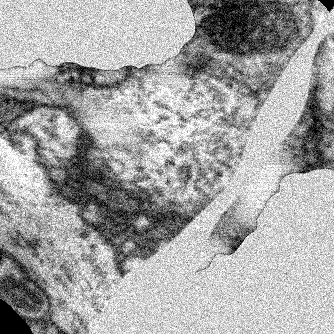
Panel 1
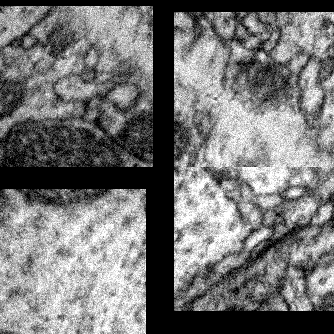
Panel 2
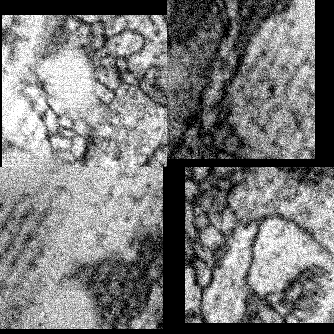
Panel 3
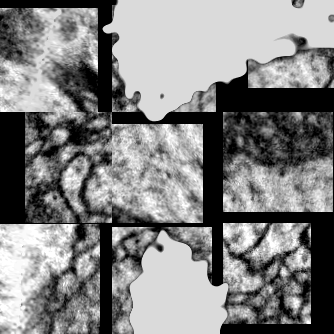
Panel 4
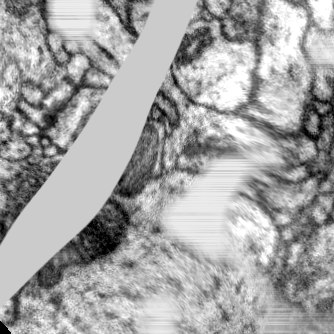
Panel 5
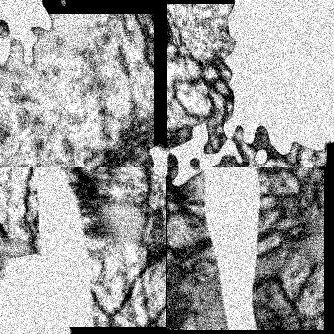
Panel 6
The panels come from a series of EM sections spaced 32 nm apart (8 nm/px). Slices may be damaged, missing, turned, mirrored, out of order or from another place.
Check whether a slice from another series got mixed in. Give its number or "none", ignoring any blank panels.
1

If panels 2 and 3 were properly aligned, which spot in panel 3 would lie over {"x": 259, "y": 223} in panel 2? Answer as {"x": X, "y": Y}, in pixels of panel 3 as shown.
{"x": 211, "y": 139}

